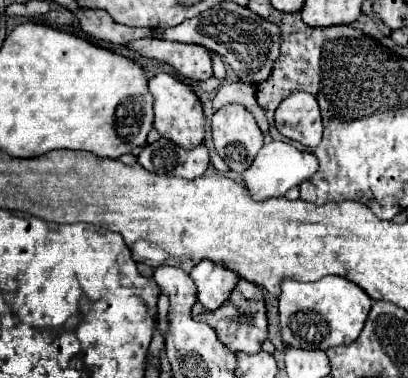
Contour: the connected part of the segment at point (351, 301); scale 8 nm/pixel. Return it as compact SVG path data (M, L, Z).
M331 275L315 283L299 283L293 279L283 281L279 295L281 339L287 347L317 351L327 351L329 347L337 345L349 345L359 337L371 305L371 297L361 287L343 277Z

